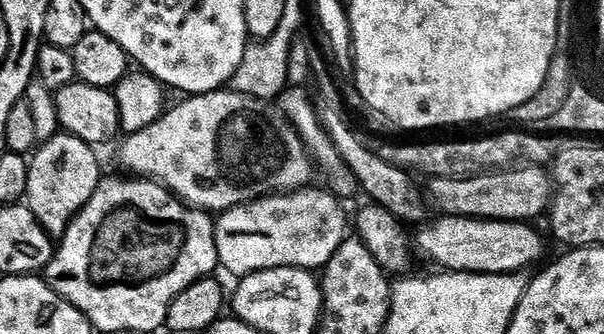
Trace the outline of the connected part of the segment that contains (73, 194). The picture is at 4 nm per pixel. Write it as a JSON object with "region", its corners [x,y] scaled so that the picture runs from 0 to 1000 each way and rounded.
{"region":[[[109,395],[86,398],[79,410],[78,428],[66,434],[48,473],[48,551],[45,554],[45,587],[41,614],[55,635],[79,701],[96,707],[111,689],[111,674],[118,665],[118,650],[136,623],[137,614],[149,608],[157,590],[157,578],[167,566],[164,545],[164,473],[157,464],[159,452],[146,425],[134,419],[127,407]]]}

